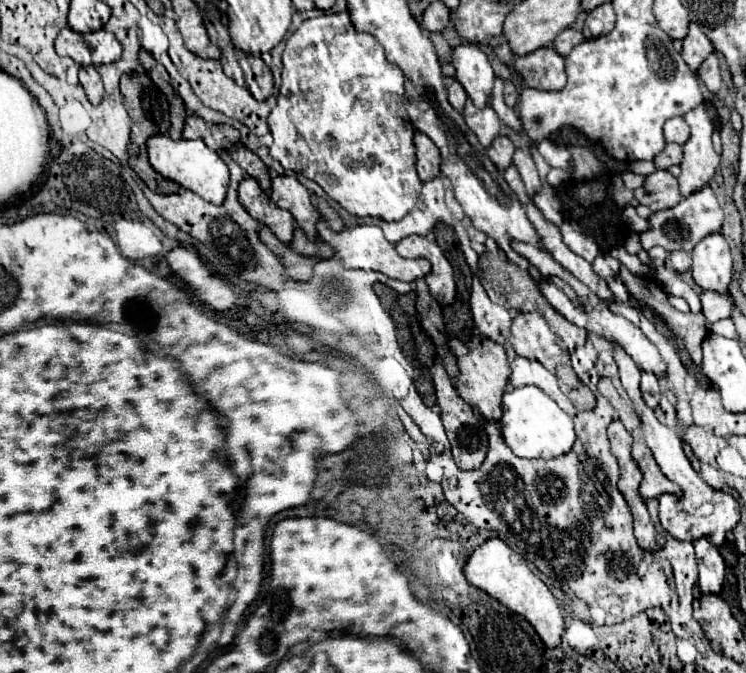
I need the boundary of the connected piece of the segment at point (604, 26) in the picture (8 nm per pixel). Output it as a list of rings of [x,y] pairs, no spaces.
[[[603,3],[597,9],[589,11],[589,15],[585,19],[583,35],[585,35],[585,39],[593,39],[593,37],[609,33],[613,27],[615,27],[615,11],[613,11],[611,3]]]

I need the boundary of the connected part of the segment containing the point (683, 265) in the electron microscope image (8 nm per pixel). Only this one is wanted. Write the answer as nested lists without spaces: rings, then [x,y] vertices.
[[[673,251],[669,253],[669,267],[677,273],[683,273],[691,267],[691,255],[687,251]]]

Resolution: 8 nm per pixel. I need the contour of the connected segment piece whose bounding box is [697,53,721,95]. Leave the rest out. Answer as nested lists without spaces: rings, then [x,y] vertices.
[[[715,53],[709,55],[709,59],[701,65],[701,69],[699,69],[697,75],[699,75],[699,79],[705,83],[705,87],[713,95],[719,91],[719,87],[721,87],[721,75],[719,75],[719,61],[717,61]]]

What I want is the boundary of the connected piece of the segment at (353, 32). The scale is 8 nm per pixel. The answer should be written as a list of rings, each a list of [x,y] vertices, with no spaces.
[[[337,13],[337,15],[321,15],[315,19],[307,19],[301,23],[301,27],[287,39],[285,43],[285,51],[283,51],[283,71],[281,71],[281,89],[279,89],[279,97],[277,97],[277,105],[273,107],[273,111],[267,117],[269,123],[269,131],[273,135],[273,145],[269,147],[269,155],[279,161],[283,165],[285,171],[293,171],[293,173],[301,173],[307,179],[315,181],[317,185],[323,187],[323,191],[337,201],[343,209],[347,209],[351,215],[357,217],[375,217],[375,219],[383,219],[383,221],[401,221],[417,203],[419,195],[421,195],[421,181],[417,177],[417,157],[415,157],[415,129],[409,121],[407,115],[407,107],[405,107],[405,77],[401,73],[401,69],[395,63],[389,63],[383,51],[383,45],[365,31],[357,31],[349,19],[349,13]]]

